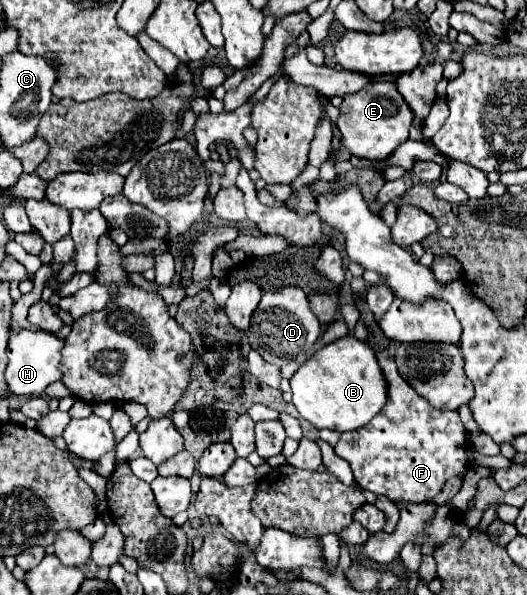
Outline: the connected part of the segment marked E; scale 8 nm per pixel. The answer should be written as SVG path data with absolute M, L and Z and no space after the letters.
M377 81L355 95L345 95L339 111L341 115L339 115L337 127L343 135L341 141L355 157L387 159L409 137L413 113L403 101L401 93L397 93L397 87L393 81Z

